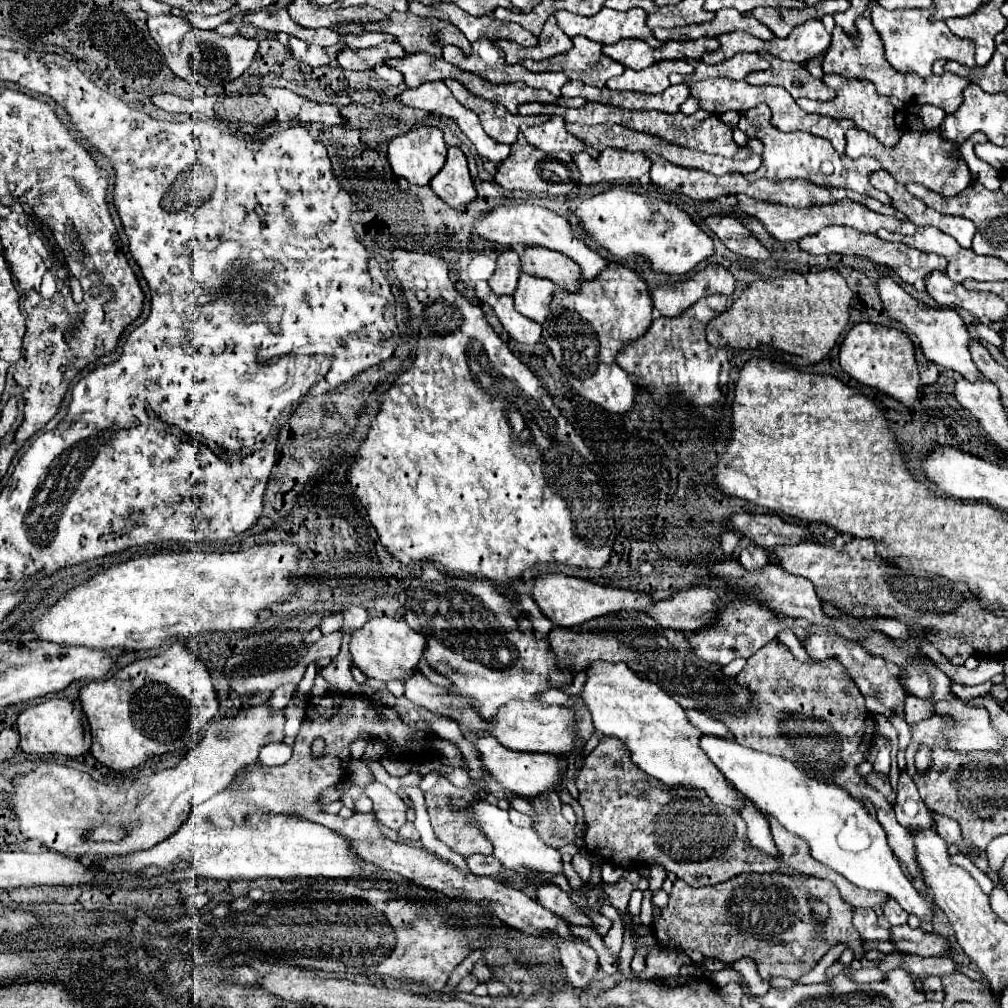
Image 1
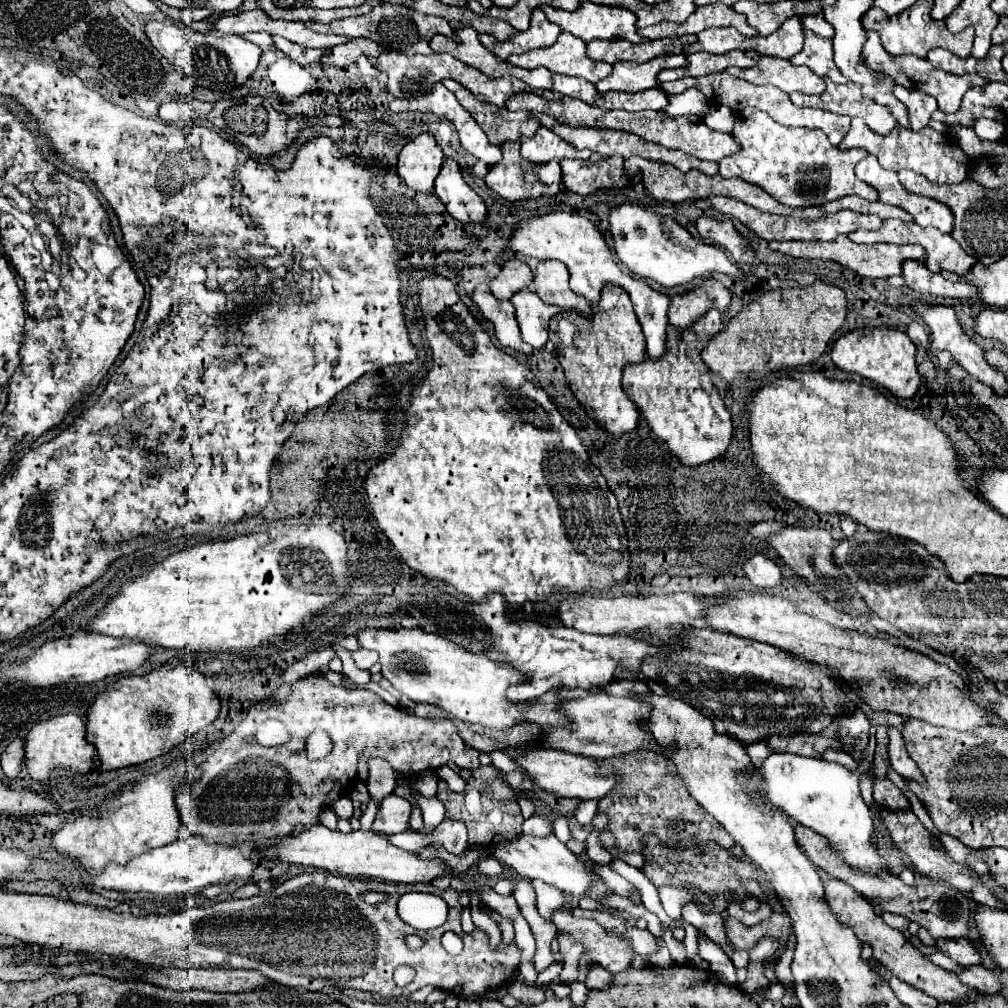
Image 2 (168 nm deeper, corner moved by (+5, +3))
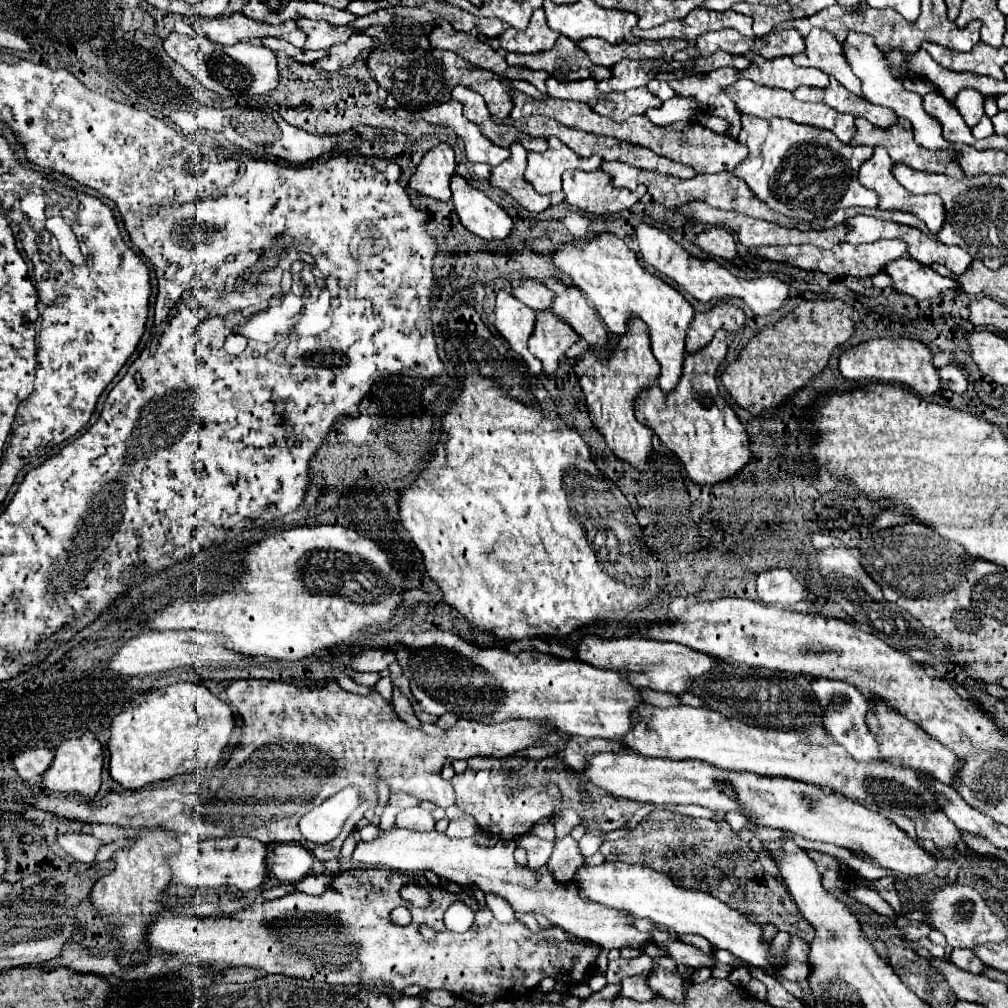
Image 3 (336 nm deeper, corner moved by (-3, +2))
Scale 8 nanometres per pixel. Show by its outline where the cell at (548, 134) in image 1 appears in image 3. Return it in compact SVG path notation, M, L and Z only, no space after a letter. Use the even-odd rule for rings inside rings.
M548 139L546 153L528 153L528 167L524 177L534 185L538 193L556 193L560 191L560 177L566 169L594 171L600 167L600 163L602 157L598 155L582 159L558 139Z

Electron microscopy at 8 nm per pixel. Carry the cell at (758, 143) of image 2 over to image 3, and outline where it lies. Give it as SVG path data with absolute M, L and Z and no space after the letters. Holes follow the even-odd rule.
M742 115L738 141L746 145L750 153L734 169L734 175L744 179L760 201L786 217L812 221L816 217L826 217L840 207L878 207L878 195L866 191L866 187L858 183L858 169L874 153L872 147L850 147L828 131L798 125L790 119L762 119L756 115ZM796 147L806 147L798 161ZM818 155L830 155L830 163L816 159Z

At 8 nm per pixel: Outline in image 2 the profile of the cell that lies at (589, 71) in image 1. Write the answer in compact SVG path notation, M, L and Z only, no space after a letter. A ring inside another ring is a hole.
M562 32L554 46L548 48L538 48L530 50L526 54L516 54L508 58L510 64L520 66L520 68L538 68L544 66L550 72L556 74L566 74L566 76L578 76L586 78L588 82L596 84L598 80L606 78L612 72L610 64L604 62L594 62L586 56L586 42Z

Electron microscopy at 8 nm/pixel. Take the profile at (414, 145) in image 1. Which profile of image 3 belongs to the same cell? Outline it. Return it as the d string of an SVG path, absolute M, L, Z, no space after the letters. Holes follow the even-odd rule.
M448 143L432 147L420 161L416 173L410 177L410 187L420 195L448 201L450 199L450 177L454 175L454 151Z

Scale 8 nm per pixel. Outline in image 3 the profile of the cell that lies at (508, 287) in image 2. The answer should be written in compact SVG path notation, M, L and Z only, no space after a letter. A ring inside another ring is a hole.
M522 279L520 285L510 289L510 293L534 311L550 309L550 305L554 301L554 293L550 289L546 289L540 281L534 281L534 279Z

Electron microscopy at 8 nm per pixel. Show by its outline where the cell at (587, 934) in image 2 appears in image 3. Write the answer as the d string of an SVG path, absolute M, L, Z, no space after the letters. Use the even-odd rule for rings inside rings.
M654 957L652 971L646 975L646 983L658 995L676 1003L682 1001L688 987L688 979L680 975L680 967L668 957Z

